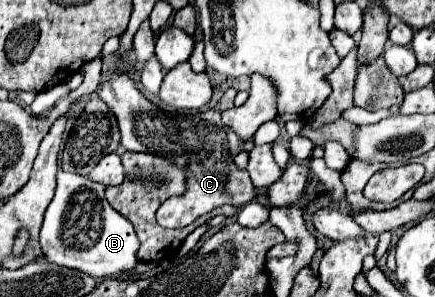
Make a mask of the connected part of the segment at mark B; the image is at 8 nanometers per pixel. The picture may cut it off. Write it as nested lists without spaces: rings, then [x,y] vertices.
[[[64,170],[58,172],[56,194],[46,208],[40,246],[48,262],[86,272],[94,278],[122,274],[138,262],[138,238],[134,226],[106,202],[104,186],[86,176]]]

